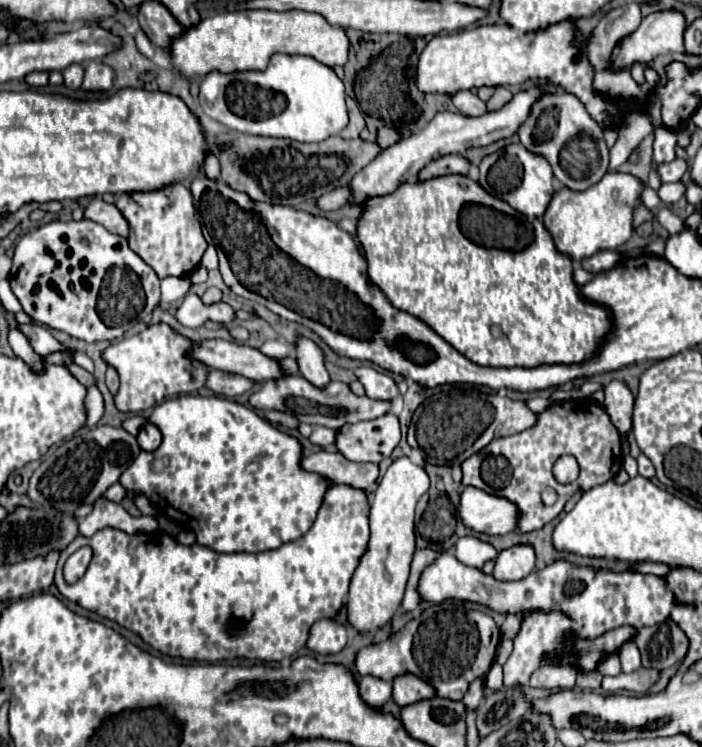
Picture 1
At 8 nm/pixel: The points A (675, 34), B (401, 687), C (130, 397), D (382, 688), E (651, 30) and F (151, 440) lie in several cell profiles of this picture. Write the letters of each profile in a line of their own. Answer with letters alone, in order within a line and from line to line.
A E
B
C
D
F

